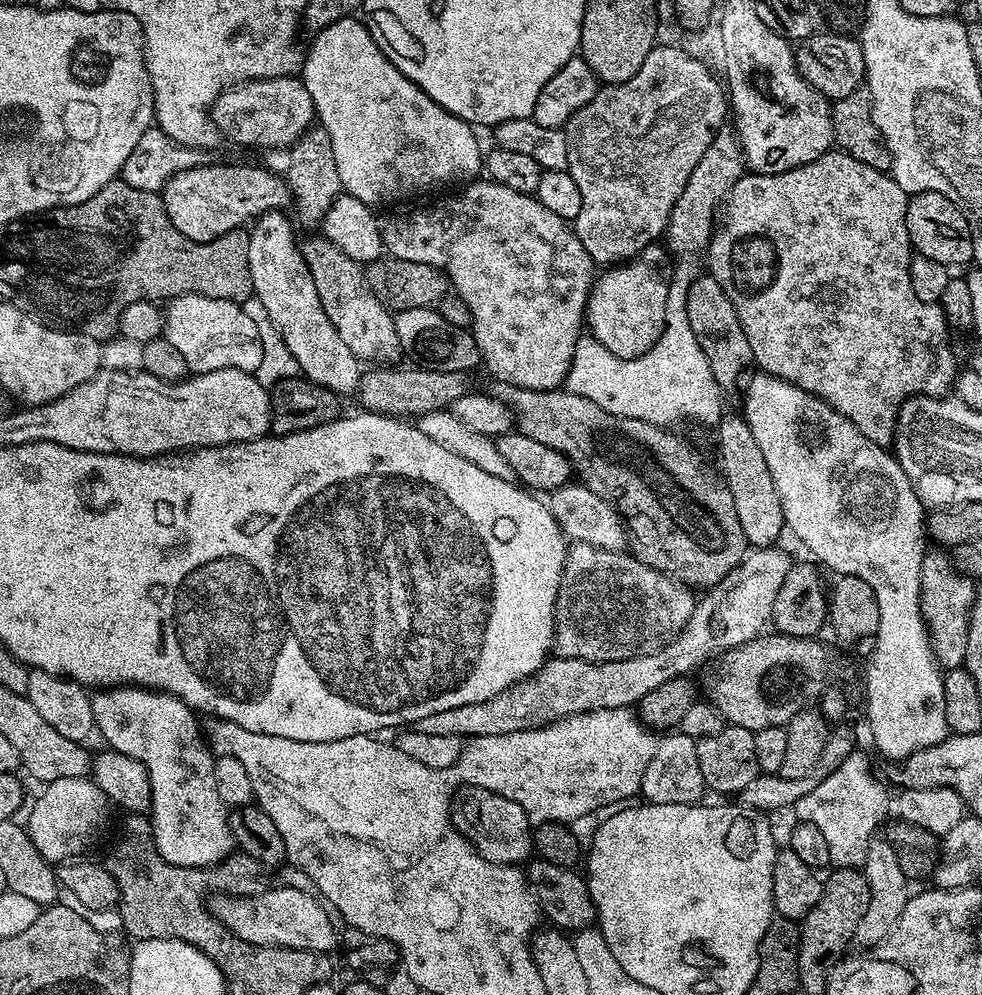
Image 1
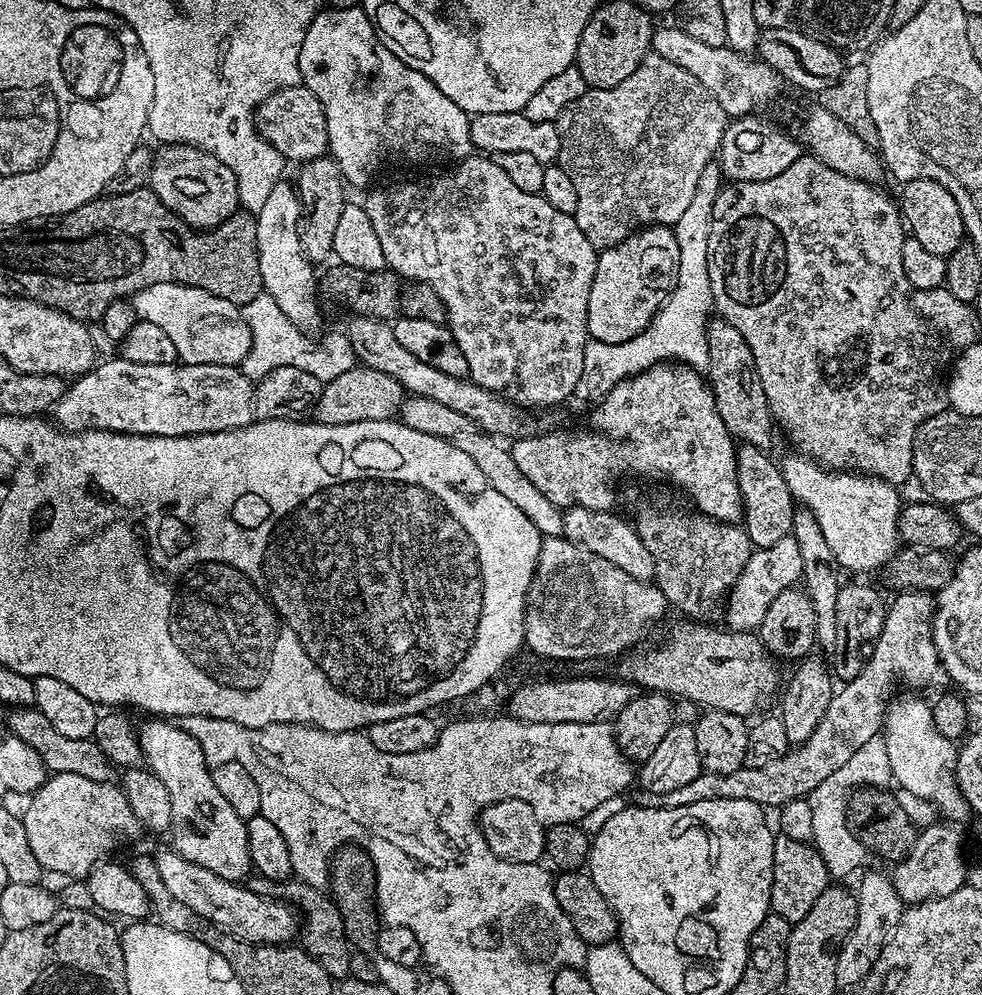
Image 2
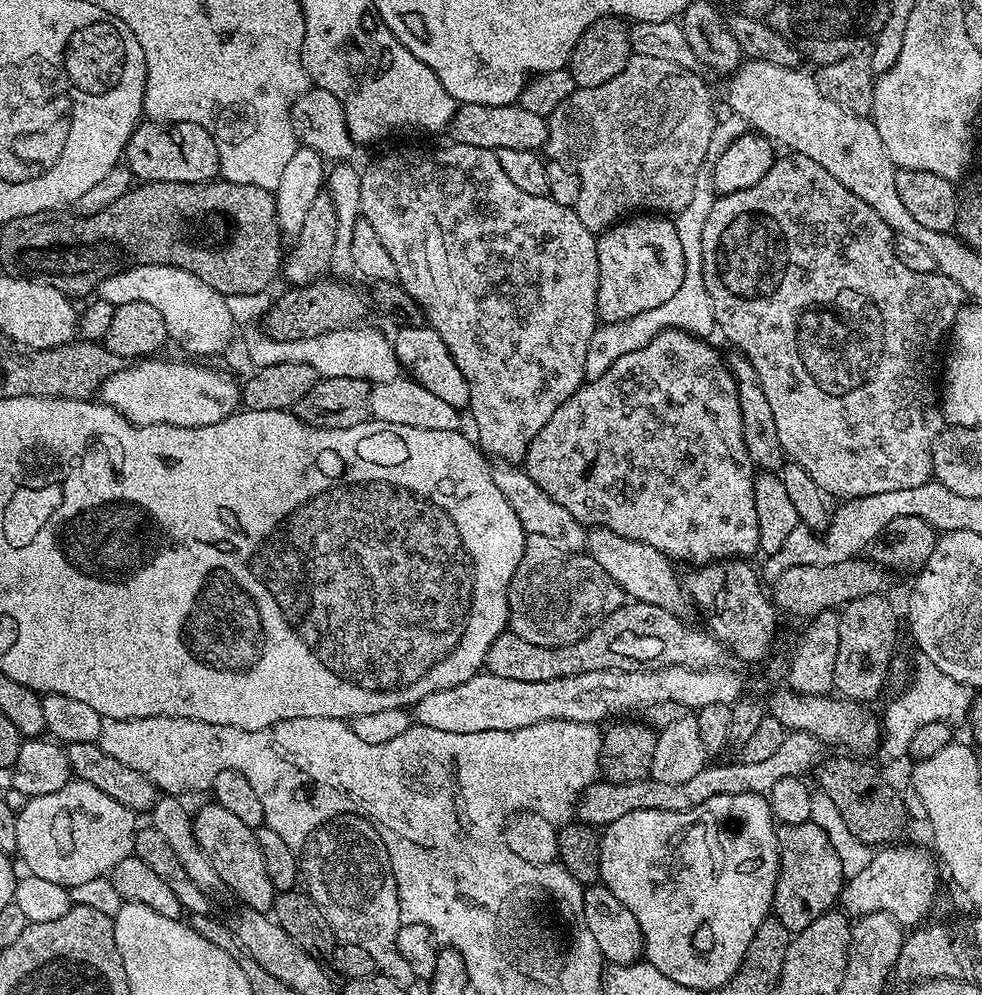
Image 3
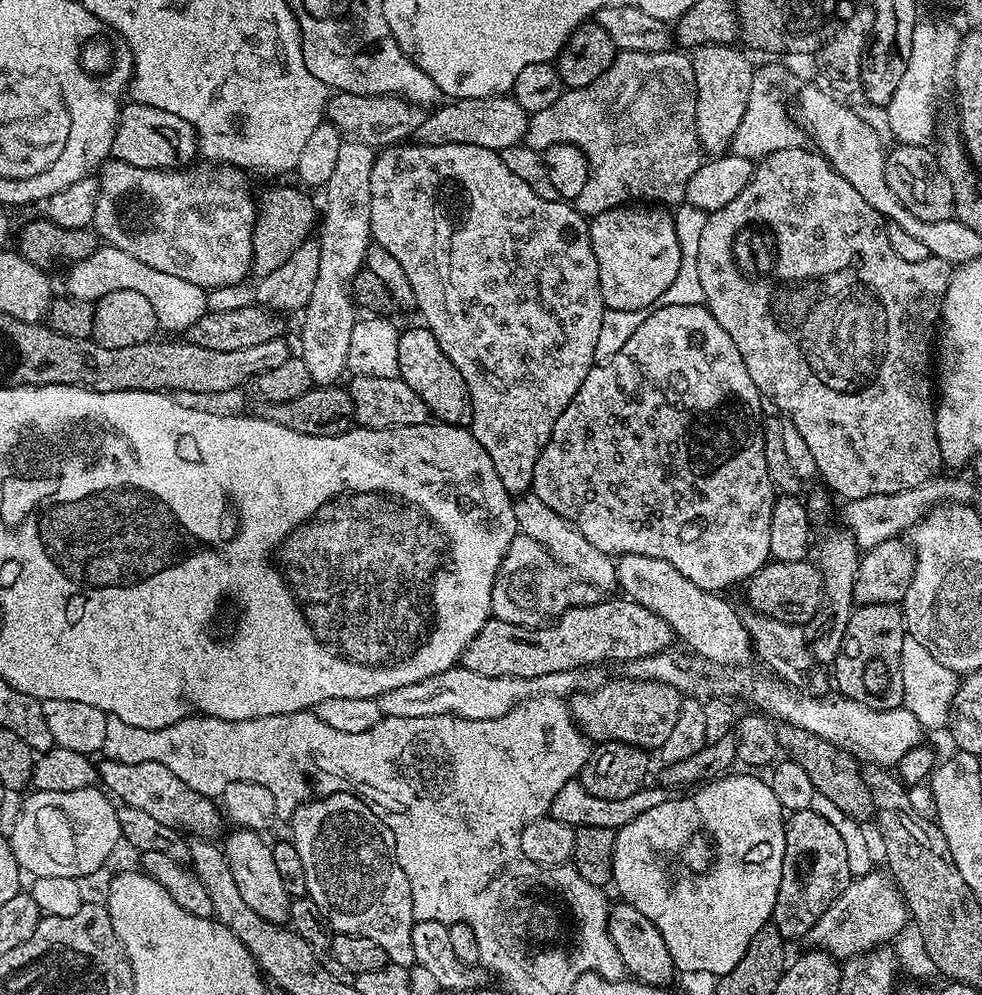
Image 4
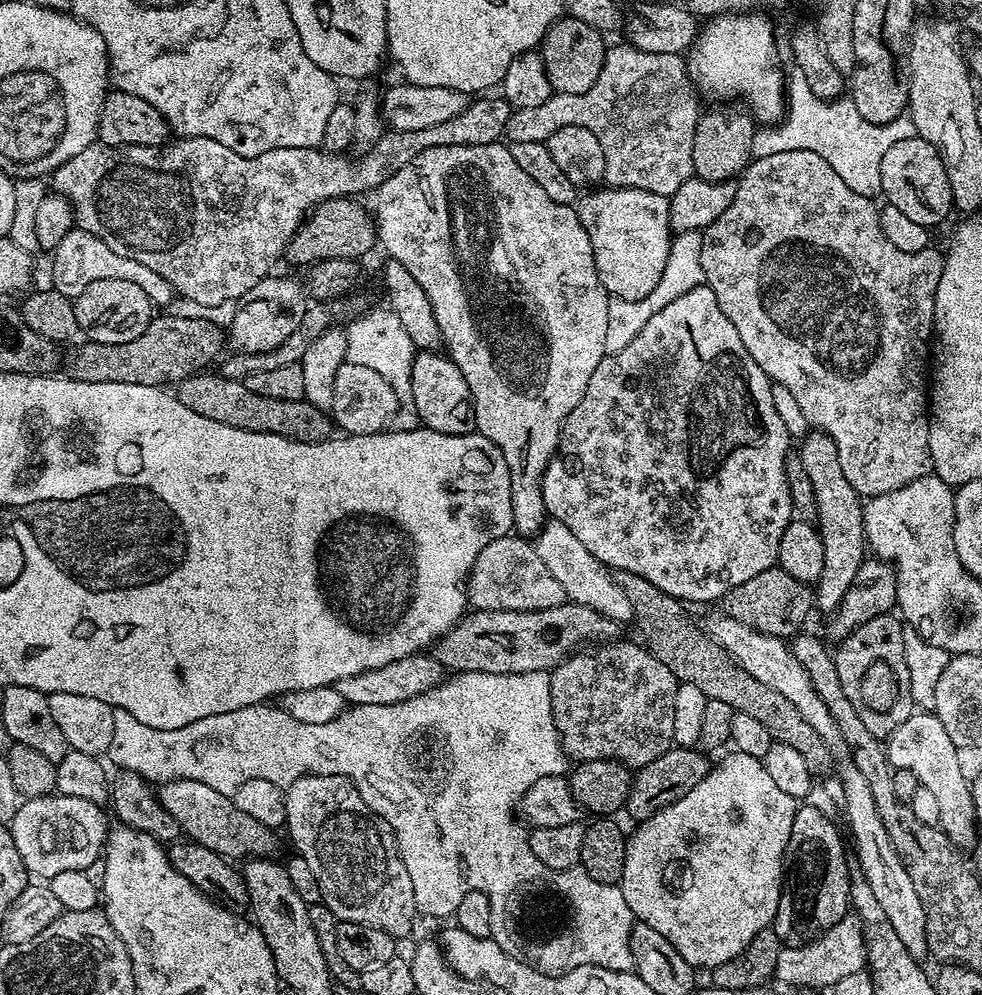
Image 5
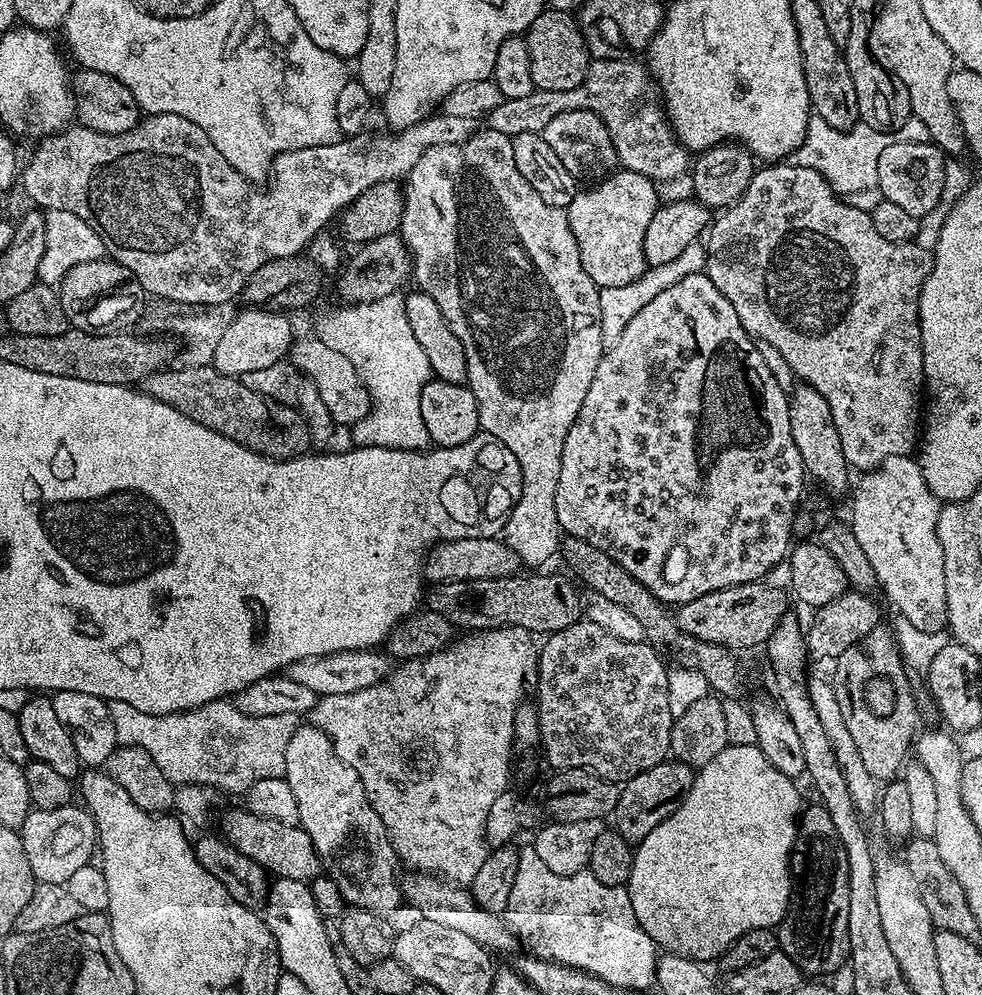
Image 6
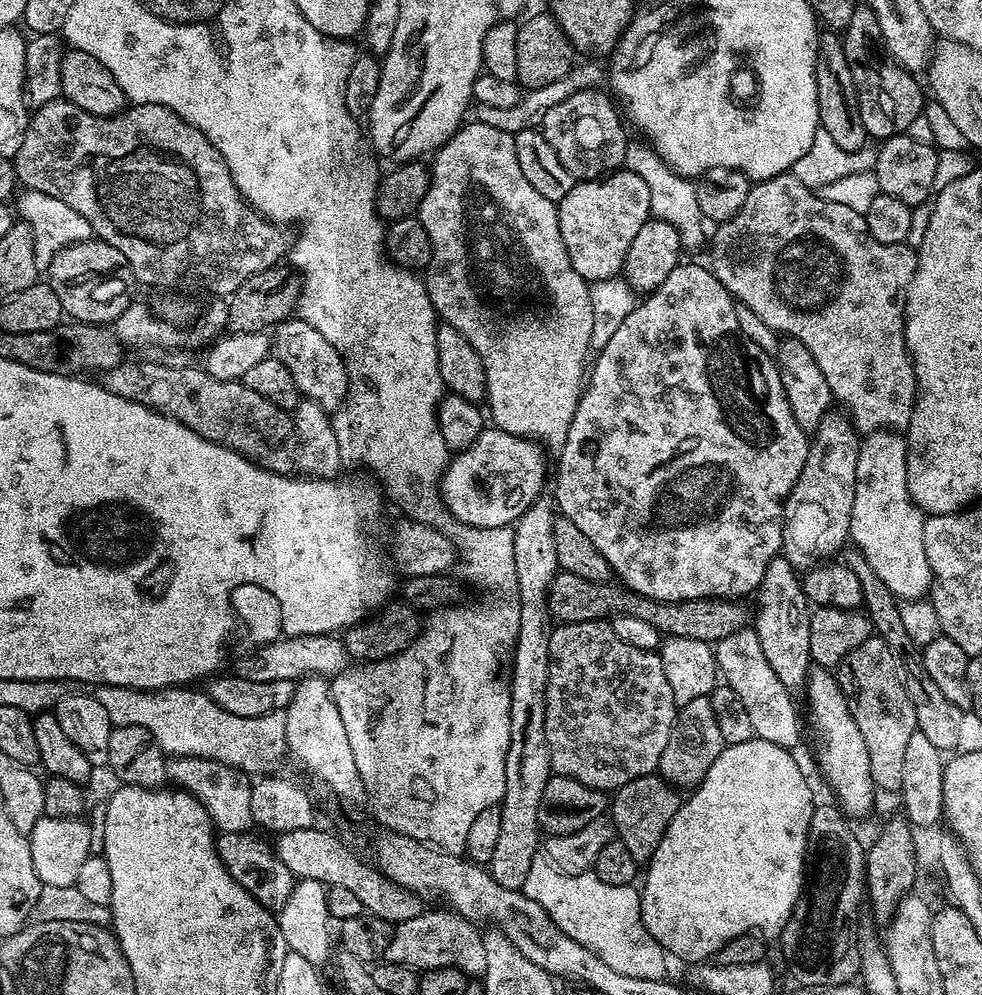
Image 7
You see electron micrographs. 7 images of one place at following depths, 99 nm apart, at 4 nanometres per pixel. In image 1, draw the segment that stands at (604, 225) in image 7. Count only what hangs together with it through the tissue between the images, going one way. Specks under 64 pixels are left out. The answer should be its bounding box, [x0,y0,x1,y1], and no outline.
[586,246,669,360]

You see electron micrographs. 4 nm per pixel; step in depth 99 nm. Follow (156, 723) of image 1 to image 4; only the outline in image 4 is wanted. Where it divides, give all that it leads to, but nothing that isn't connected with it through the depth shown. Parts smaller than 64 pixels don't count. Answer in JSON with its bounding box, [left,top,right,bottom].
[223,828,293,926]

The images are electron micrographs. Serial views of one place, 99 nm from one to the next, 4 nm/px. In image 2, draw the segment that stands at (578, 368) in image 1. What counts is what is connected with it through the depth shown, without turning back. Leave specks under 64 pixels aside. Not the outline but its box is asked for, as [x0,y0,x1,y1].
[575,159,720,402]

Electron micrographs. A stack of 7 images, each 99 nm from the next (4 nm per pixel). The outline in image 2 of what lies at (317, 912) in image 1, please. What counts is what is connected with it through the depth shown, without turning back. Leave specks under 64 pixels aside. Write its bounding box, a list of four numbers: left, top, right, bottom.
[153,850,298,946]

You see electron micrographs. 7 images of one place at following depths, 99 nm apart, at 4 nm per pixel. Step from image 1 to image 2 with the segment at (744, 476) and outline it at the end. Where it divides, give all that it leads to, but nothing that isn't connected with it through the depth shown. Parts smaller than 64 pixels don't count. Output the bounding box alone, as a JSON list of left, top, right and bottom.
[736,444,797,549]

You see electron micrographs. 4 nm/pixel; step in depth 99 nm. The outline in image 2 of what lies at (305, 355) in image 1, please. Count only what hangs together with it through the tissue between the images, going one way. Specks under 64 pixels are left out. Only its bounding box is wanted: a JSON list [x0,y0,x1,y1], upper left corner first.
[255,182,320,333]

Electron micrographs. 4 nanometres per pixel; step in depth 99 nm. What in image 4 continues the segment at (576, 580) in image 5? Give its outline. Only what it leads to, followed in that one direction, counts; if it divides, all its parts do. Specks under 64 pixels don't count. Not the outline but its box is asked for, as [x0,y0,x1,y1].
[514,494,617,592]

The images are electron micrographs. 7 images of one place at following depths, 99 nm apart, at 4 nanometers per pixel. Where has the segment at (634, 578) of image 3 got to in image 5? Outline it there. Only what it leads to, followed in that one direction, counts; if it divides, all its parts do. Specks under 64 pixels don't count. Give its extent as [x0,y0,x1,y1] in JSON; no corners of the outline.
[702,614,929,961]

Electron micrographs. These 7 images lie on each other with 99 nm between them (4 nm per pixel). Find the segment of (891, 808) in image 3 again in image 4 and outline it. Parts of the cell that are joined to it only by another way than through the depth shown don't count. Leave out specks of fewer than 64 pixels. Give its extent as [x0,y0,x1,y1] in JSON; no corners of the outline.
[776,723,873,822]

